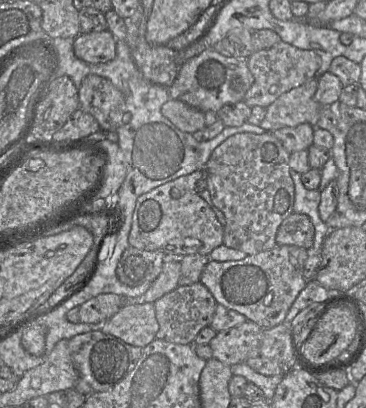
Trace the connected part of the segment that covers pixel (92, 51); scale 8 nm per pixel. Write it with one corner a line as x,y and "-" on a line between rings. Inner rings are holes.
107,29
88,34
80,33
74,38
75,56
88,64
107,63
116,57
117,40

